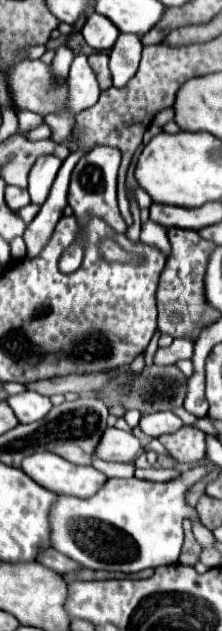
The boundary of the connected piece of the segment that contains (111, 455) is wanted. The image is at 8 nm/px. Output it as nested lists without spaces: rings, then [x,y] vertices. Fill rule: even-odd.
[[[111,427],[103,433],[103,439],[99,441],[95,457],[103,459],[103,461],[129,463],[135,459],[137,451],[141,451],[141,443],[133,433]]]

